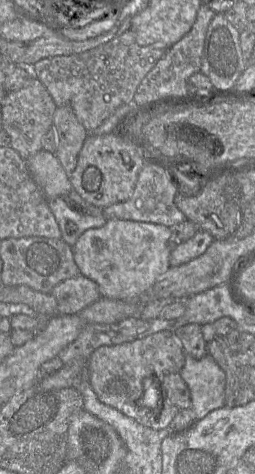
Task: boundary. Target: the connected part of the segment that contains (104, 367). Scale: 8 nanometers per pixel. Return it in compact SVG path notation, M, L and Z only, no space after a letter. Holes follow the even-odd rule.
M159 331L132 342L102 346L95 350L87 362L88 382L103 404L115 408L146 427L162 430L170 426L180 411L167 400L163 393L162 382L166 375L179 373L184 362L185 353L174 332ZM146 383L149 383L149 389L153 387L156 392L156 411L152 410L154 407L143 408L137 405L137 401L143 396Z

